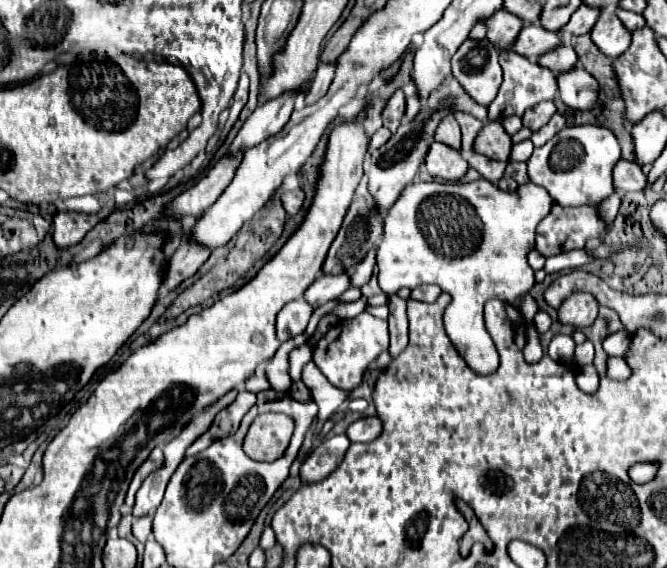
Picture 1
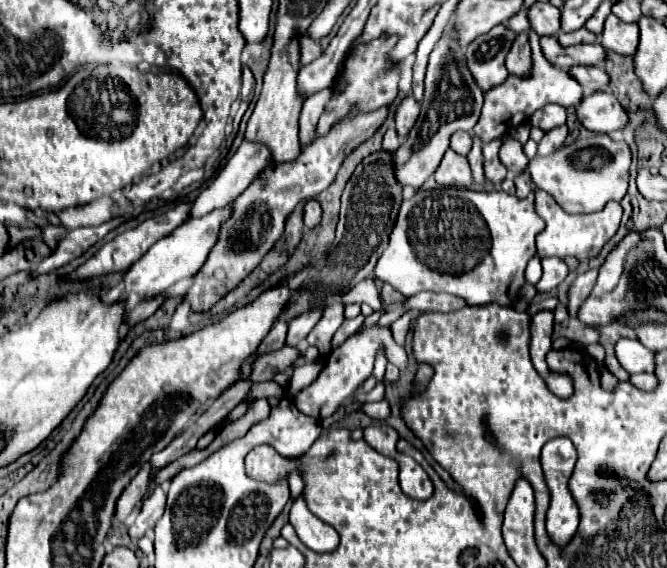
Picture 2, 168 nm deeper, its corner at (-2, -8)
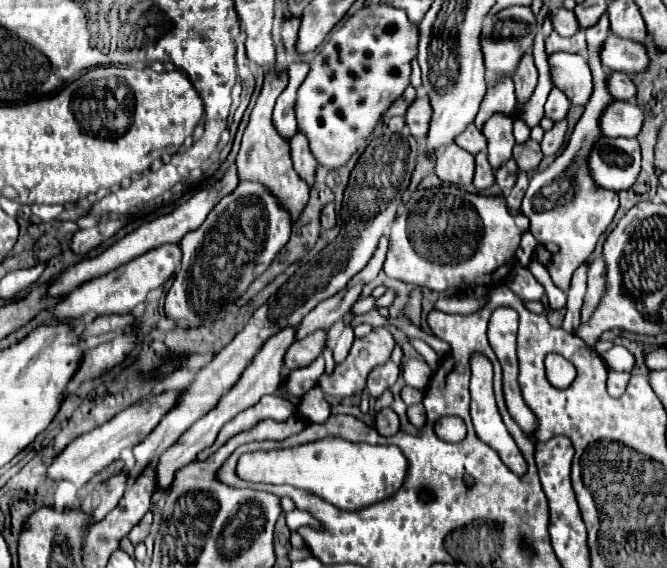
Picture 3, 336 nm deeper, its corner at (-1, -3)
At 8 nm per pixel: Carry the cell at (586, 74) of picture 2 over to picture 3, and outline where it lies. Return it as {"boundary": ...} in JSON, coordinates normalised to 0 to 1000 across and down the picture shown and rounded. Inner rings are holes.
{"boundary":[[[925,125],[913,129],[910,157],[919,174],[940,174],[940,178],[952,174],[952,150],[949,150],[946,136],[937,129],[925,129]]]}

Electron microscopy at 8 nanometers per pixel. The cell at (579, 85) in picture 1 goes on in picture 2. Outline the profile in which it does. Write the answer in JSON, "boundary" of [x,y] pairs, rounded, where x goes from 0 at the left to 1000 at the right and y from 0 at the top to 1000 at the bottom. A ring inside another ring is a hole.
{"boundary":[[[891,162],[879,169],[864,190],[864,201],[873,222],[894,236],[930,232],[942,218],[942,197],[912,162]]]}

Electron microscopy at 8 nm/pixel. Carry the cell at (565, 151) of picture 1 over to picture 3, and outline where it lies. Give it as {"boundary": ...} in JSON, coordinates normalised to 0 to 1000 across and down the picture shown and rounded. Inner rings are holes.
{"boundary":[[[901,238],[880,280],[880,301],[892,326],[925,340],[952,322],[958,298],[961,266],[955,245],[916,245]]]}

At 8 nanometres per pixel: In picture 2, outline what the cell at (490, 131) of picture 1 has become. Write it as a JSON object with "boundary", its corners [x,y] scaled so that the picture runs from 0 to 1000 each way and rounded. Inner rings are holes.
{"boundary":[[[762,236],[756,239],[756,254],[750,261],[750,282],[753,289],[768,303],[768,306],[780,306],[792,296],[792,275],[783,264],[783,254],[777,254],[771,243],[765,243]]]}

